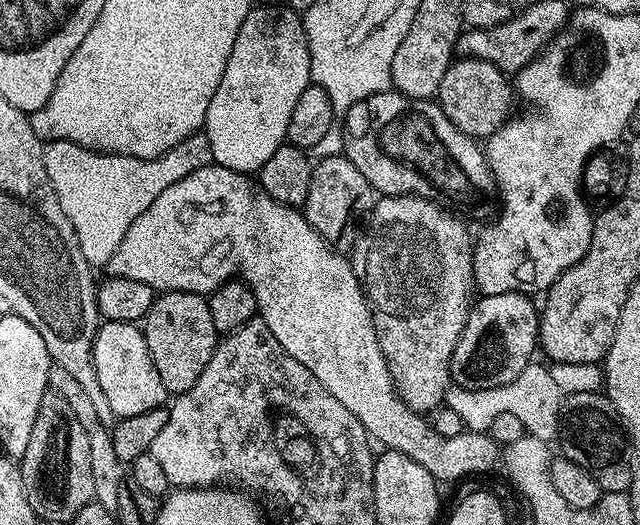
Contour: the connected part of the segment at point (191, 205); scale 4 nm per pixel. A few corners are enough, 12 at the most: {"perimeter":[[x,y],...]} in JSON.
{"perimeter":[[212,162],[131,221],[114,279],[259,317],[370,440],[438,481],[498,466],[399,397],[352,262]]}

